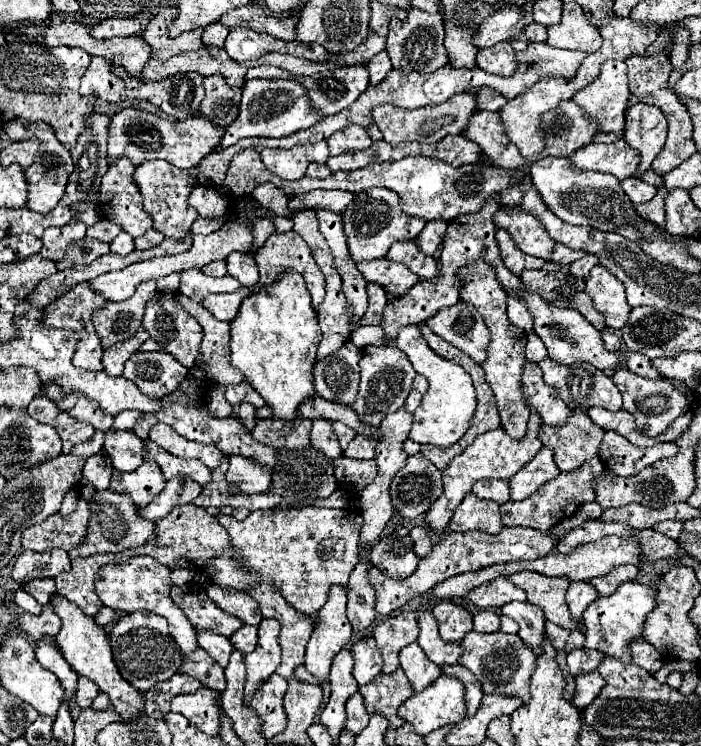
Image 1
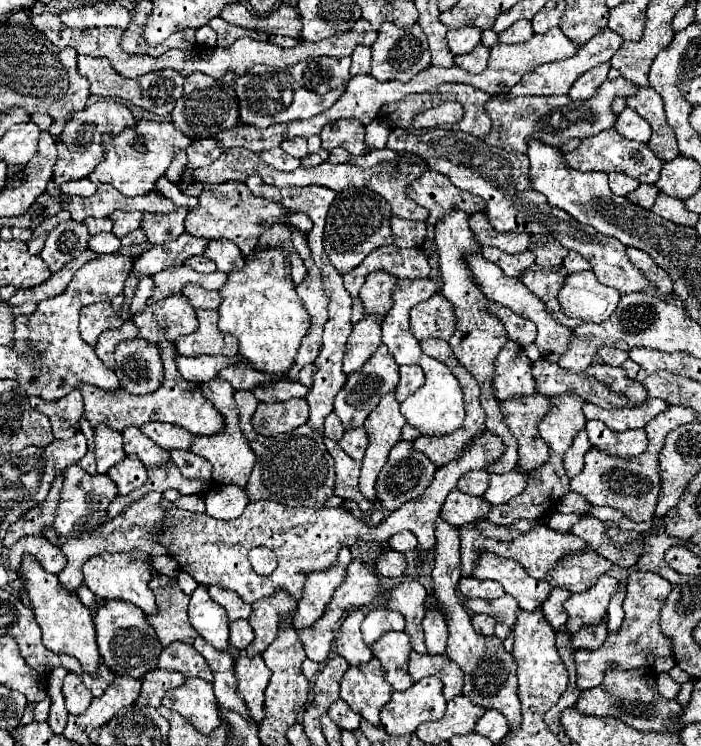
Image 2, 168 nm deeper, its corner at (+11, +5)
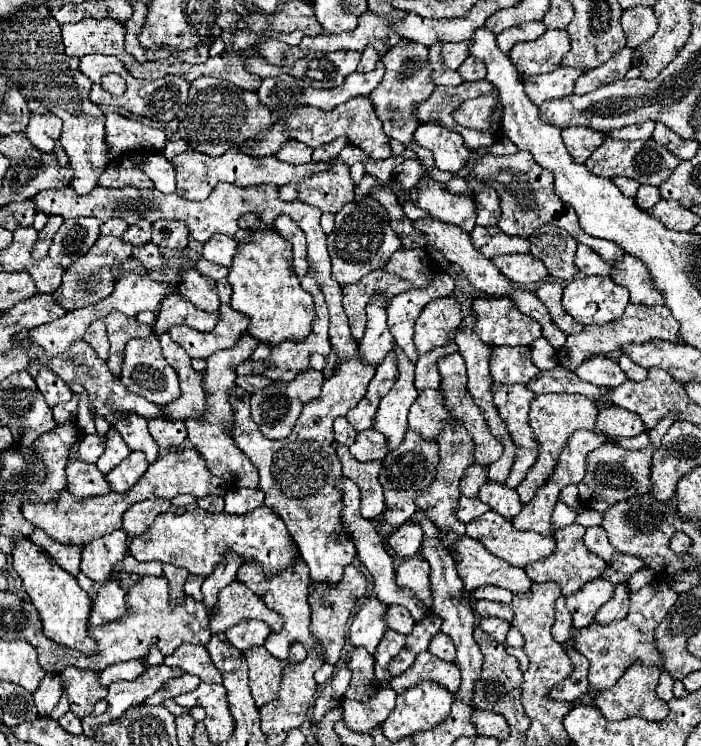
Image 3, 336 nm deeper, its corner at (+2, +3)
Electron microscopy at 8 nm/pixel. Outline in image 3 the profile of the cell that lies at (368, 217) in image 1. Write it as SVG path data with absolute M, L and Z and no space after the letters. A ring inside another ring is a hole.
M364 197L344 205L336 213L334 231L328 235L328 251L332 259L332 275L340 285L358 283L366 273L382 269L390 255L402 247L400 237L390 229L388 213L378 201Z

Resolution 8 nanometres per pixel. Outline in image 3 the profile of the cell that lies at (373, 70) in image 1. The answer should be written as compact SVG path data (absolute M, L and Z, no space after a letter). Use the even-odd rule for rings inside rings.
M366 47L366 49L362 51L362 59L360 59L360 65L358 65L358 71L360 71L360 73L366 73L366 71L372 71L372 69L376 67L378 59L380 59L380 55L376 53L376 49L374 49L374 47Z

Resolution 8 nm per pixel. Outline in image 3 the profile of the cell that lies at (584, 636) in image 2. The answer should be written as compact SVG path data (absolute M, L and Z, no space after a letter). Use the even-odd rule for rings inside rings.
M620 583L614 587L614 595L612 599L602 605L602 609L596 613L596 623L600 625L608 625L612 621L624 619L628 615L628 605L630 605L630 587L628 583Z

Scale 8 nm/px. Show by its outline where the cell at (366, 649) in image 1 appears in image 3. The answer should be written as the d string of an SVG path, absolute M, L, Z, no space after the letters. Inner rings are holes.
M370 593L360 611L354 615L354 621L350 625L350 639L354 647L364 647L368 653L374 653L380 639L386 633L386 615L388 605L382 605L374 593Z

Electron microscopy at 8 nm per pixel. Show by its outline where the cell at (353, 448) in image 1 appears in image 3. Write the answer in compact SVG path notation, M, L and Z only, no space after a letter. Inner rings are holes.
M368 429L358 433L354 445L350 445L350 453L354 459L358 461L382 461L388 453L388 445L386 445L386 437L382 437L382 433L378 433L376 429Z

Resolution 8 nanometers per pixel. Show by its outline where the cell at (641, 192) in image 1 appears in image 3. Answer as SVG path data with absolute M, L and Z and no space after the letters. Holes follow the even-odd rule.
M614 177L612 183L614 183L626 197L632 197L632 199L636 197L636 191L638 191L638 187L640 187L638 181L634 181L634 179L626 179L626 177Z

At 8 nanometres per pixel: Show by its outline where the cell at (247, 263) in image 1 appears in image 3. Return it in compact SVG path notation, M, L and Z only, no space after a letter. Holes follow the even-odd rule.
M214 235L214 237L210 237L210 241L204 243L202 257L206 261L230 267L232 265L232 257L236 253L236 247L238 247L238 243L232 237L228 237L228 235Z

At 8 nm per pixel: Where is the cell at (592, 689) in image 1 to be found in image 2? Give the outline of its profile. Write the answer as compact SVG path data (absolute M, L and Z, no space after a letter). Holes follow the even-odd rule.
M633 571L627 579L627 595L623 601L625 619L619 629L619 633L611 633L603 647L597 651L577 651L575 653L575 667L577 667L577 687L581 691L601 685L603 673L607 669L637 669L653 665L657 657L671 655L671 643L661 635L659 627L659 611L665 605L665 599L669 597L669 591L673 589L673 583L663 579L657 573L651 571Z

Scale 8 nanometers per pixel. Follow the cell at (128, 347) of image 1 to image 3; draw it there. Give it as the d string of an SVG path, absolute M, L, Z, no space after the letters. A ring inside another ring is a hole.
M110 313L106 319L106 331L108 331L108 341L110 341L110 357L108 357L108 369L112 375L120 375L120 367L124 361L124 347L130 339L136 337L150 337L152 329L150 325L138 323L136 319L130 319L122 313Z

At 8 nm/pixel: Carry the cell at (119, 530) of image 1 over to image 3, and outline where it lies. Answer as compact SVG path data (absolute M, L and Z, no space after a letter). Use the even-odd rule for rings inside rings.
M74 441L74 447L70 449L68 463L66 463L66 479L68 479L68 491L78 497L96 497L96 495L106 495L110 493L110 485L106 483L104 475L98 471L94 463L84 463L76 459L78 451L78 441Z

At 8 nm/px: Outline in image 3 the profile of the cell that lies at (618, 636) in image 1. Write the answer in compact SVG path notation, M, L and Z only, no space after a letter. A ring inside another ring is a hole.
M594 579L586 583L578 593L566 597L566 607L572 613L572 623L576 629L588 627L596 611L612 597L614 585L606 579Z

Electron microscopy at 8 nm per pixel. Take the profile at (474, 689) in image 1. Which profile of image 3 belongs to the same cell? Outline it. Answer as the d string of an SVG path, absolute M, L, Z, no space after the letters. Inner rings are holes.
M422 651L422 653L418 653L418 657L410 665L410 669L406 669L406 673L402 673L390 681L390 687L396 693L402 693L420 681L434 681L434 683L446 687L450 693L456 693L460 687L460 669L454 663L444 663L442 659L434 657L432 653Z

